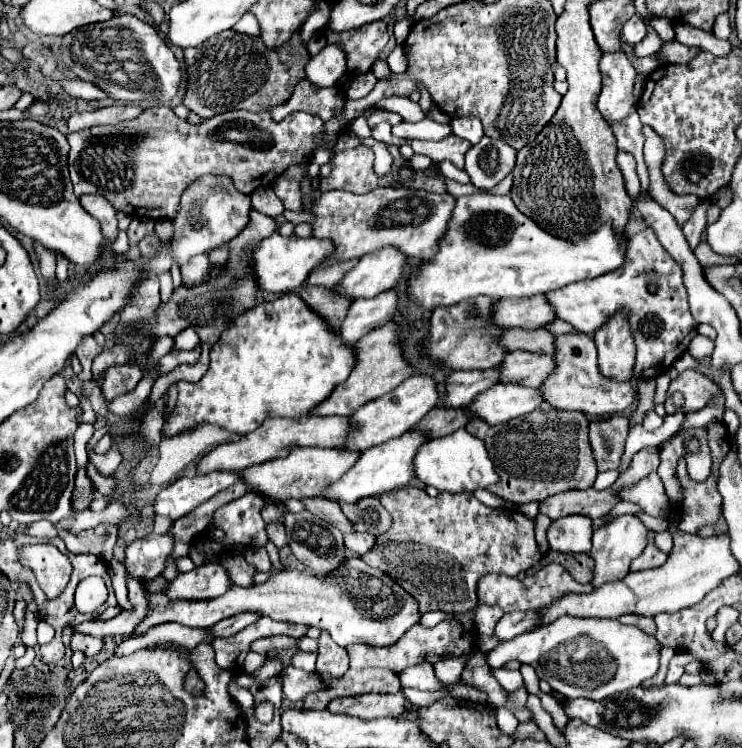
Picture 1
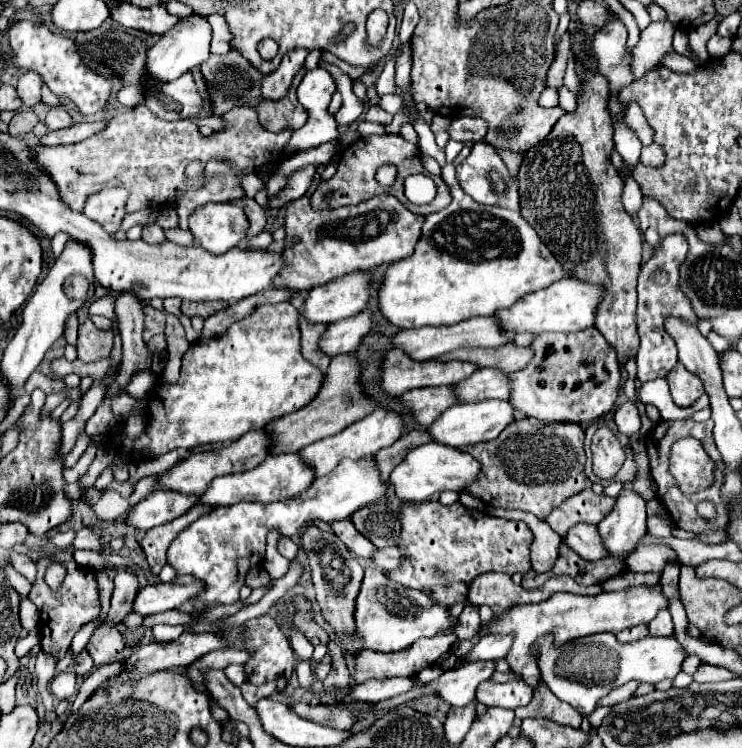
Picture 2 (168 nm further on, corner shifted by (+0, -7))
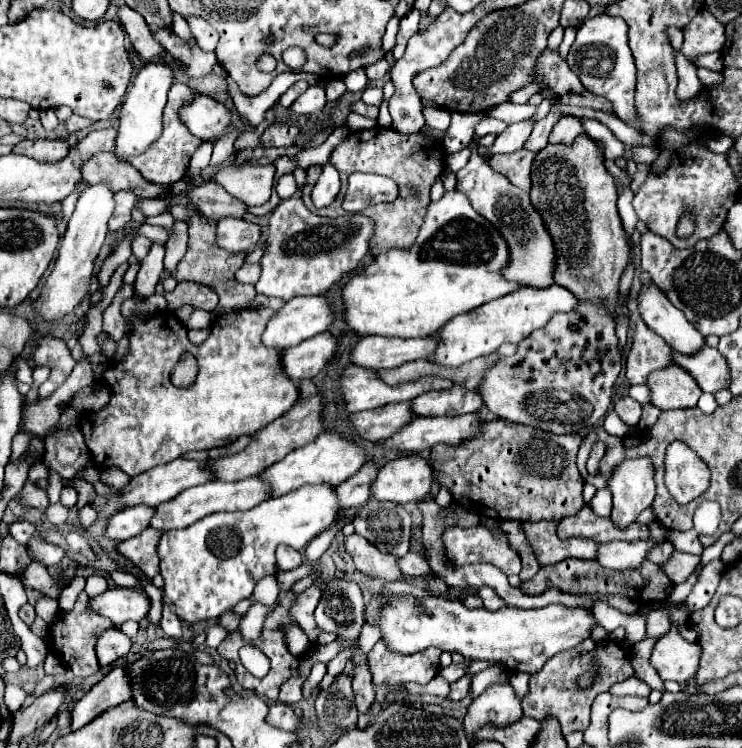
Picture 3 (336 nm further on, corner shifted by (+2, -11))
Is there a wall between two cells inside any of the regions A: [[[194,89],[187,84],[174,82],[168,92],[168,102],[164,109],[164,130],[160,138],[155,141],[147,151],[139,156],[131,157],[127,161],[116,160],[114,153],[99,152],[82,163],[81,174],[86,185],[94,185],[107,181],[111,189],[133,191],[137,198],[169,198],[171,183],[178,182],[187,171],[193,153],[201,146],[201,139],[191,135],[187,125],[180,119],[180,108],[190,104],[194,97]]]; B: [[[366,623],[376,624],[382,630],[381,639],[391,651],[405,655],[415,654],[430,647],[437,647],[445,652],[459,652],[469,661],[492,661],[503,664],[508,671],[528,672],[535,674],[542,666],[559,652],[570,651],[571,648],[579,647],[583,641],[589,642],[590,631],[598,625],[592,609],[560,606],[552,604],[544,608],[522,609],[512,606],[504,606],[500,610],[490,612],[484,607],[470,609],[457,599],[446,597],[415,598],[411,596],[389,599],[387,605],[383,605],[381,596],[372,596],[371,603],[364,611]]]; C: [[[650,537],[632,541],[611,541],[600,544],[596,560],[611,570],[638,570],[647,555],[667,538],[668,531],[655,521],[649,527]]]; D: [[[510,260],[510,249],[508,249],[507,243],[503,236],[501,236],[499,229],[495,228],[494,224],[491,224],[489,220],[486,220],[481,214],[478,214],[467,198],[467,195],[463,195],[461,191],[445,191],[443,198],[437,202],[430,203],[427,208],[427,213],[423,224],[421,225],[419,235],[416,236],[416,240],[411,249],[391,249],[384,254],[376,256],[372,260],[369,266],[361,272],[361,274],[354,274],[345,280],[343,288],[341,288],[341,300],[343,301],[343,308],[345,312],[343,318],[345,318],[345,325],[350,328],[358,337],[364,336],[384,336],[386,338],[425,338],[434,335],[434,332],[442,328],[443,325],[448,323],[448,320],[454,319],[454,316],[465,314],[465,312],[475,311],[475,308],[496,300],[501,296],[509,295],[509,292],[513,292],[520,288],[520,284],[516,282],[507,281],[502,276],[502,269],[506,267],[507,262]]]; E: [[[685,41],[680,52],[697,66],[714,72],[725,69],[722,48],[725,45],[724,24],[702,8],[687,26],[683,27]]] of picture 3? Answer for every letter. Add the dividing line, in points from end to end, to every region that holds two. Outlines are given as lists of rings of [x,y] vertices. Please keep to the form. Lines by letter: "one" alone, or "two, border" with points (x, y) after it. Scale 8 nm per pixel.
A: two, border (125, 161), (128, 161), (144, 178), (152, 182), (168, 184)
B: one
C: one
D: one
E: two, border (721, 53), (719, 51), (702, 53), (694, 62)

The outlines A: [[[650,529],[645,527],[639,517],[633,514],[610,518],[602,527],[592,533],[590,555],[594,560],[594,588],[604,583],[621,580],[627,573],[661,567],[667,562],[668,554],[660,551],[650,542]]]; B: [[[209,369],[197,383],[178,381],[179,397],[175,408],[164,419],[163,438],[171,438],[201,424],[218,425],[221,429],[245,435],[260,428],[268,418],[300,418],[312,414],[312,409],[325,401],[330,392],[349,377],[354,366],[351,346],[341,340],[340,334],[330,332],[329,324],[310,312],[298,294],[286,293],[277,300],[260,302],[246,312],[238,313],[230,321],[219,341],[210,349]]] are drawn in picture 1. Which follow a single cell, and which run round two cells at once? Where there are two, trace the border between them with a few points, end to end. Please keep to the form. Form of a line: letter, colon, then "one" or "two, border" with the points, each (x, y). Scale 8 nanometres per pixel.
A: two, border (649, 541), (646, 547), (629, 564), (629, 572)
B: one

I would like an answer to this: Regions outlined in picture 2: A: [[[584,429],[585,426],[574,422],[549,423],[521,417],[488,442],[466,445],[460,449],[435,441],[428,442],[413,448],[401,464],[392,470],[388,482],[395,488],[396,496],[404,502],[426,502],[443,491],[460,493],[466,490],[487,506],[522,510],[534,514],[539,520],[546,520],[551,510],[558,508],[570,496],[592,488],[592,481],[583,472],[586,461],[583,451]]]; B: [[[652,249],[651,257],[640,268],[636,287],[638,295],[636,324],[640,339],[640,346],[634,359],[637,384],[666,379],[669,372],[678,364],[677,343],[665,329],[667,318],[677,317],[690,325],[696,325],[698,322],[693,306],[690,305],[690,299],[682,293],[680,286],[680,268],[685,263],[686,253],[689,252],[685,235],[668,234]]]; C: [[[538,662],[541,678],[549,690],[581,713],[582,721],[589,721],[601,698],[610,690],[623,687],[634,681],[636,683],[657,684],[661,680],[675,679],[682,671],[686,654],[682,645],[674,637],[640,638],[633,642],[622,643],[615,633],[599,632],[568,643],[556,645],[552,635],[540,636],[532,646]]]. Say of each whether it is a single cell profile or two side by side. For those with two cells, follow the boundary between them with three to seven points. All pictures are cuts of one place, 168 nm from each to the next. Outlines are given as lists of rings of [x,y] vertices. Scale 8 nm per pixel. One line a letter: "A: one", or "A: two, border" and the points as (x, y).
A: two, border (459, 449), (473, 455), (480, 462), (480, 471), (477, 477), (466, 489)
B: one
C: one

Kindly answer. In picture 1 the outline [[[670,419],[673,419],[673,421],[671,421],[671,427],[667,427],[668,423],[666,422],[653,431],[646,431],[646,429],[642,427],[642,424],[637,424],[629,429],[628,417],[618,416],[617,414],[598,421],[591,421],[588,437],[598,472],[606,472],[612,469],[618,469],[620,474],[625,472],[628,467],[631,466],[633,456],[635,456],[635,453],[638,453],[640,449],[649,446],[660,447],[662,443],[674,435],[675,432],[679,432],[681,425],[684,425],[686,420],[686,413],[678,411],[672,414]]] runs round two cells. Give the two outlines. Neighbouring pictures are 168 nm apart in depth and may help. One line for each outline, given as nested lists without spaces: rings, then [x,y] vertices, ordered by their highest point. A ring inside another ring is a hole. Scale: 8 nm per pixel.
[[[678,411],[672,414],[670,419],[673,419],[673,421],[671,421],[671,427],[667,427],[668,423],[666,422],[653,431],[646,431],[646,429],[642,427],[642,424],[637,424],[628,430],[626,445],[618,468],[620,474],[631,466],[633,456],[635,456],[635,453],[638,453],[640,449],[649,446],[660,447],[662,443],[674,435],[675,432],[679,432],[681,425],[684,425],[686,420],[686,413]]]
[[[617,414],[591,421],[588,437],[598,472],[619,468],[628,430],[628,417]]]

